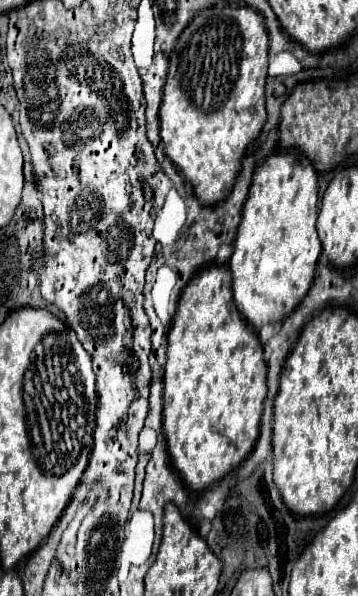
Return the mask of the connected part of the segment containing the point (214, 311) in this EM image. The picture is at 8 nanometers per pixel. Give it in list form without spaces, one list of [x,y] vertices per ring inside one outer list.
[[[210,265],[194,273],[184,287],[172,327],[164,367],[162,429],[174,469],[196,491],[208,489],[230,469],[238,467],[254,447],[260,431],[262,403],[266,399],[266,361],[256,329],[240,315],[232,299],[232,277],[226,265]]]

